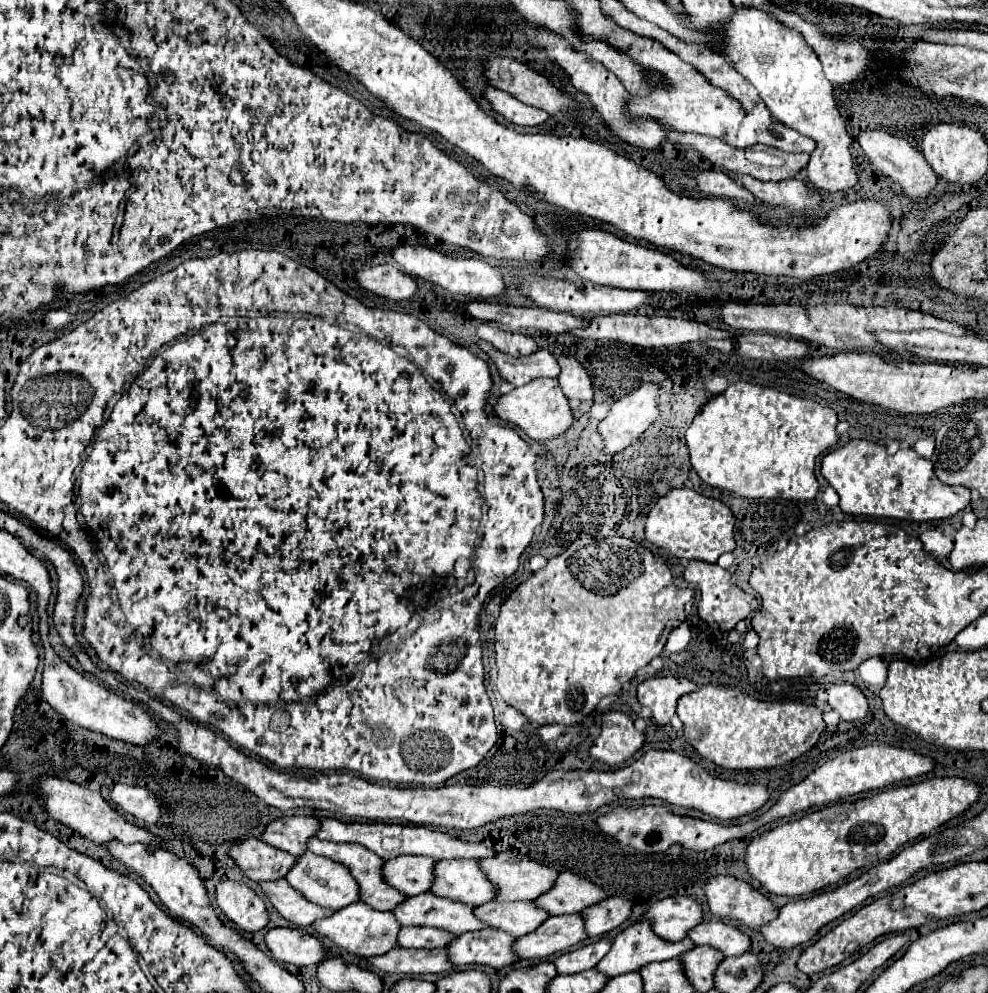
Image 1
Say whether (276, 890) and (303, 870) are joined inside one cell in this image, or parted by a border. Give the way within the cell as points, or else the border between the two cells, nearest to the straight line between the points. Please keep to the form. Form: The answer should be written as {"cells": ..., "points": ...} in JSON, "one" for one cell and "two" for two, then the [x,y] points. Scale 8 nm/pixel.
{"cells":"two","points":[[285,878],[308,901],[332,911]]}

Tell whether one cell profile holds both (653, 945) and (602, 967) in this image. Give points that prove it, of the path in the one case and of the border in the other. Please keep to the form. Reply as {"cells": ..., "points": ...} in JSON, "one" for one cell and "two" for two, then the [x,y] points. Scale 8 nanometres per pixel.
{"cells":"one","points":[[615,969]]}

